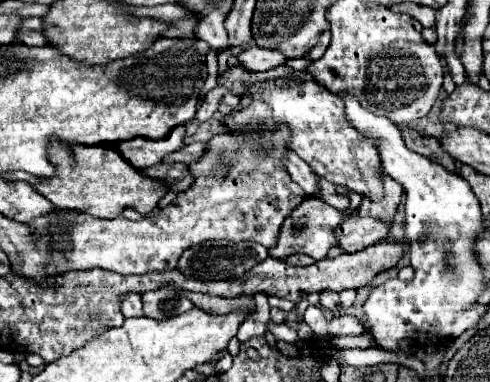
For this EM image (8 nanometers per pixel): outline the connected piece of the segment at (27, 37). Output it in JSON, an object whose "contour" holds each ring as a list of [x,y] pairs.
{"contour":[[[26,18],[24,24],[20,24],[20,32],[16,36],[16,42],[28,44],[28,46],[44,46],[46,44],[44,20],[42,18]]]}

